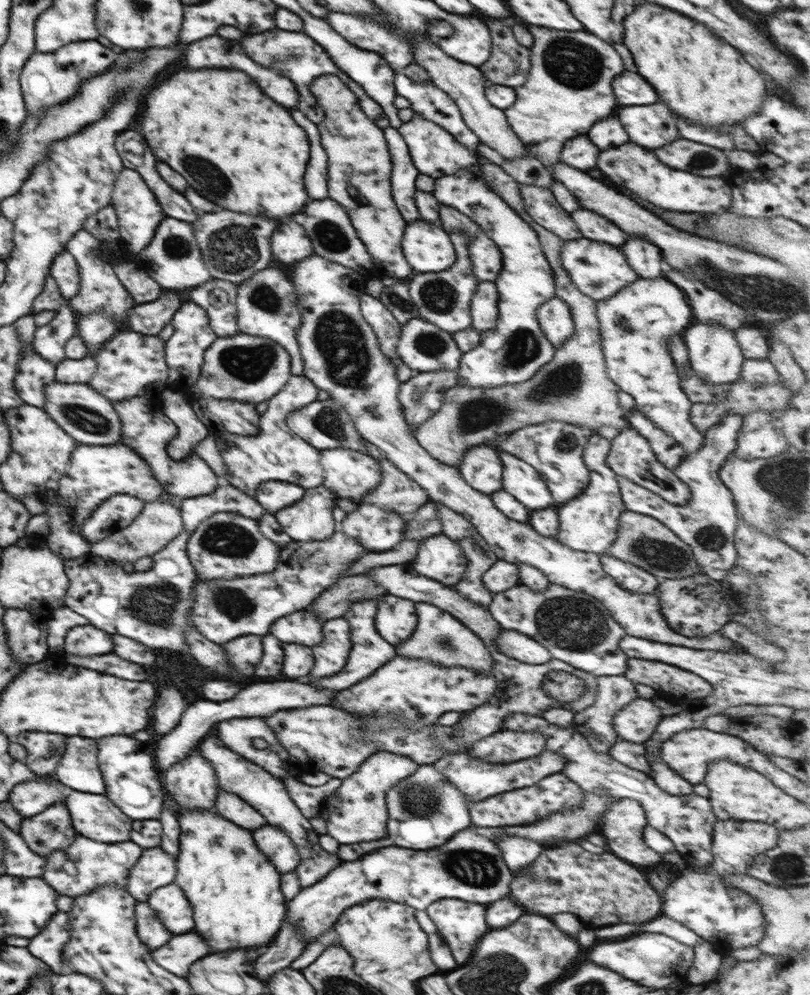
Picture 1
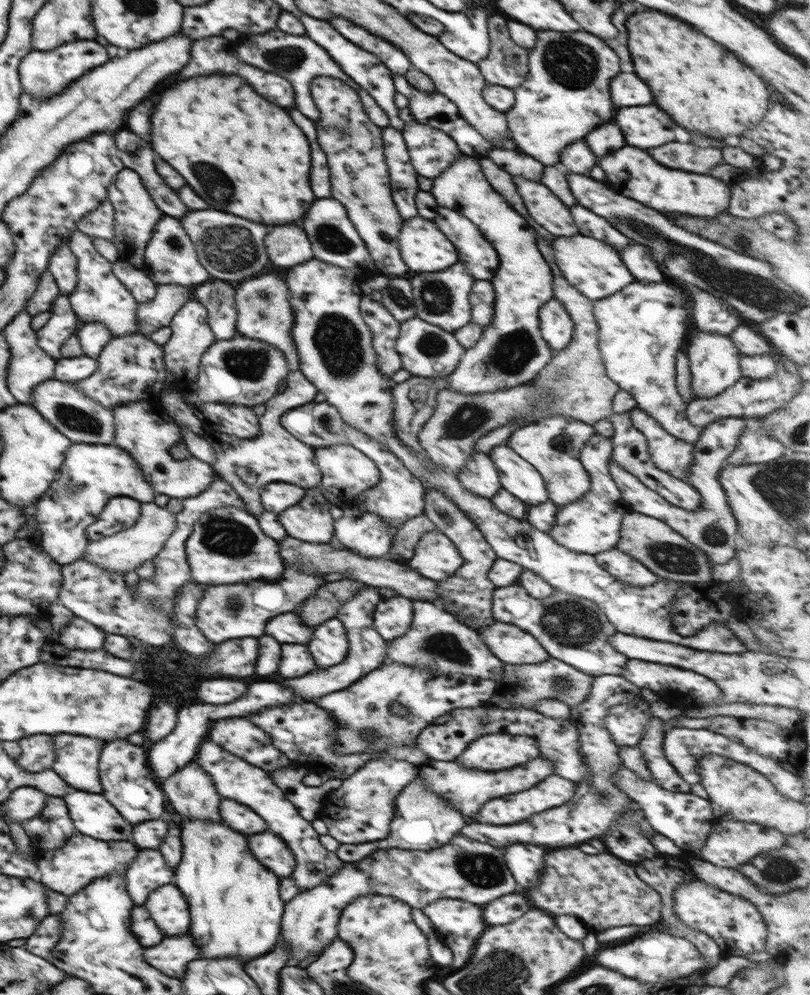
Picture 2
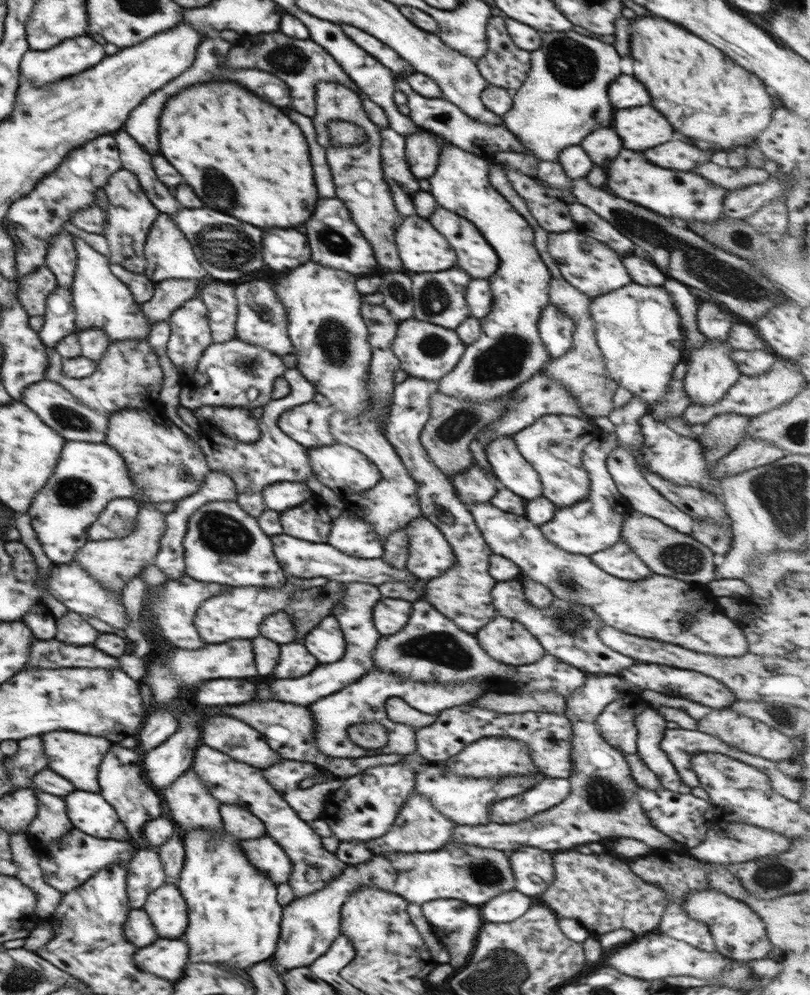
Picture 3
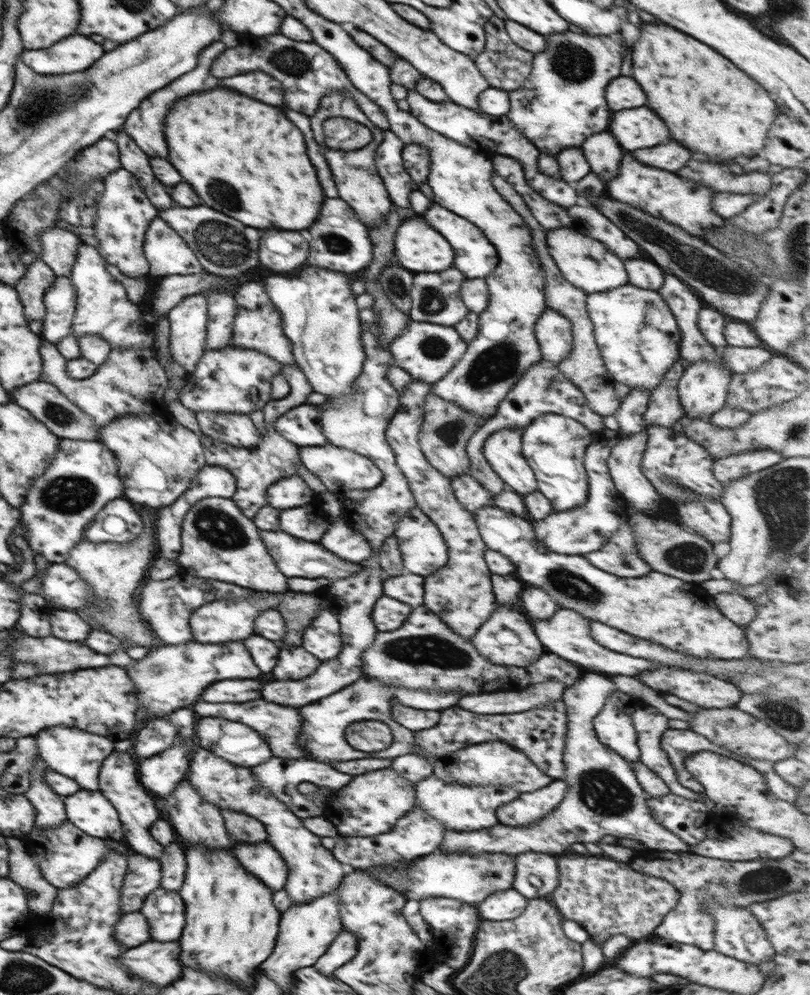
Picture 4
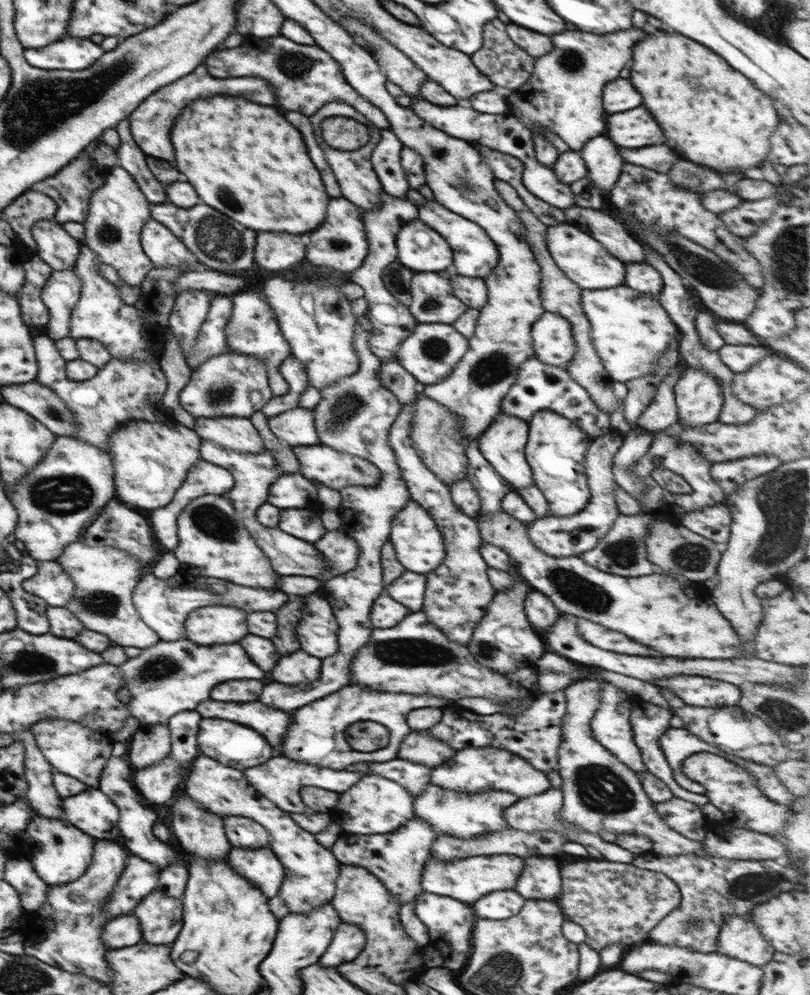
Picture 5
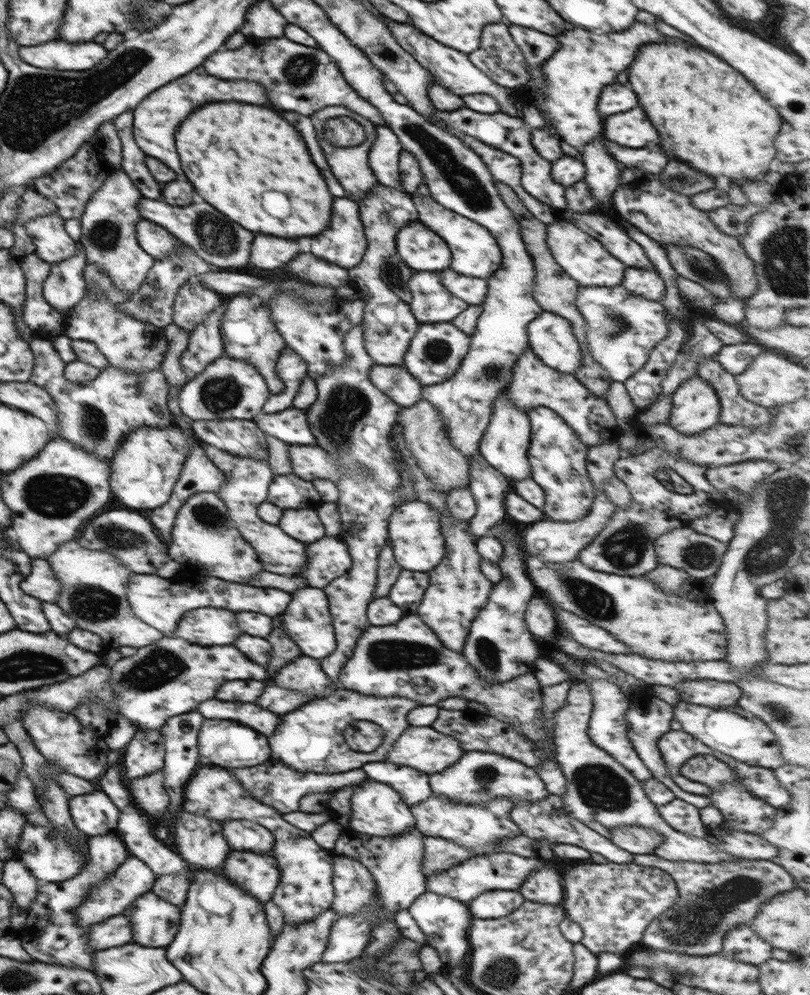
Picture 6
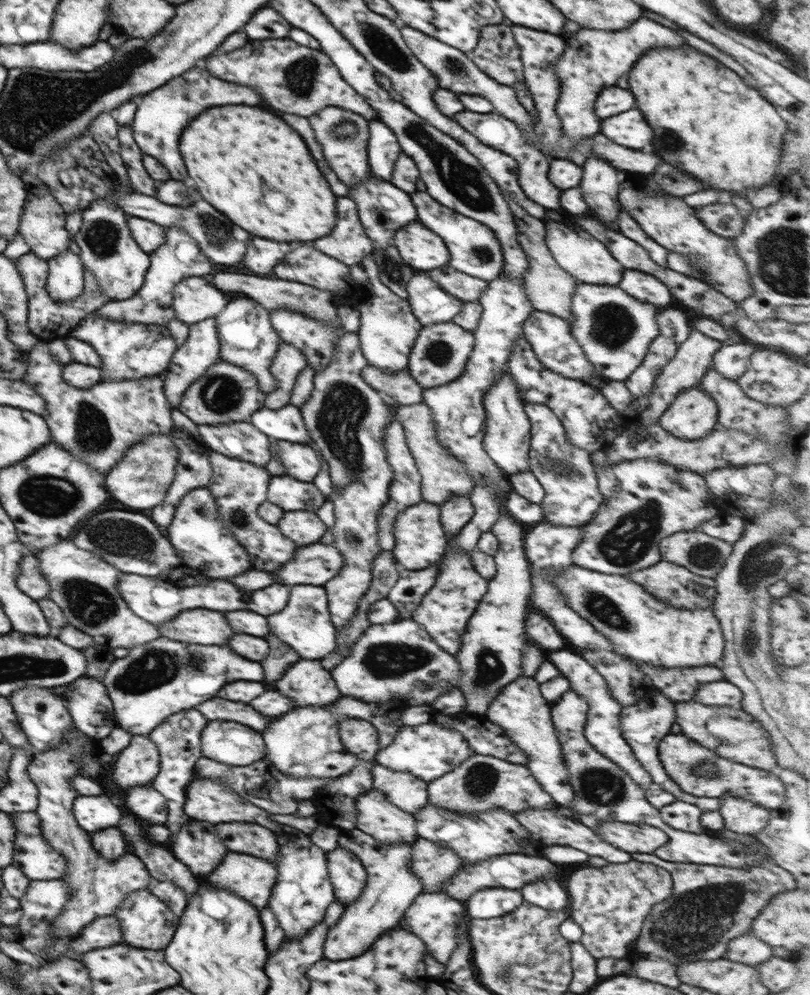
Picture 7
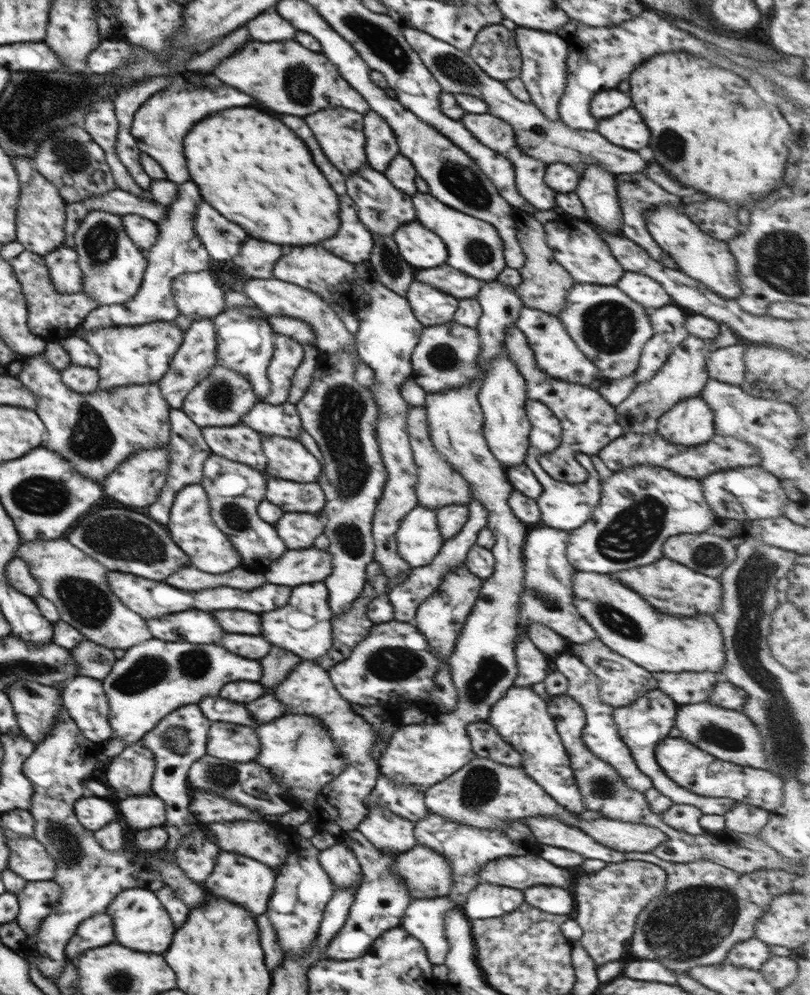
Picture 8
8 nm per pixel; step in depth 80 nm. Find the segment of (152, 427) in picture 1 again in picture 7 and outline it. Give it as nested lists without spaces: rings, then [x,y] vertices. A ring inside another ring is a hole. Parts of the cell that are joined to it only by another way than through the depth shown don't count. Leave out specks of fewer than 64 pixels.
[[[152,434],[133,444],[114,467],[106,473],[105,485],[109,494],[129,510],[143,510],[160,507],[168,487],[175,477],[175,466],[179,452],[175,441],[169,434]]]

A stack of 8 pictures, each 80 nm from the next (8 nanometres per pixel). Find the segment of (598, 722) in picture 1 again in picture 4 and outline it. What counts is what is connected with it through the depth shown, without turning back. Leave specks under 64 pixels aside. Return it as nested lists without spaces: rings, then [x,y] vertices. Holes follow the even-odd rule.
[[[585,672],[582,678],[572,686],[563,690],[562,700],[566,705],[567,712],[567,733],[565,734],[565,747],[563,750],[564,778],[561,780],[568,785],[568,788],[562,802],[554,812],[550,812],[544,820],[540,820],[538,824],[534,824],[530,828],[512,828],[512,826],[498,824],[498,826],[491,826],[490,828],[463,830],[462,832],[447,830],[438,851],[444,854],[480,854],[481,852],[500,852],[504,854],[544,852],[544,854],[560,854],[571,844],[576,844],[576,842],[582,842],[582,844],[586,844],[586,842],[597,843],[602,836],[610,834],[610,836],[616,838],[630,837],[632,840],[639,840],[645,844],[646,849],[689,852],[691,844],[684,842],[651,815],[651,808],[647,803],[648,794],[644,792],[636,779],[632,764],[616,754],[611,748],[602,744],[596,736],[593,727],[594,717],[602,710],[606,699],[614,691],[618,690],[611,677],[588,672]]]

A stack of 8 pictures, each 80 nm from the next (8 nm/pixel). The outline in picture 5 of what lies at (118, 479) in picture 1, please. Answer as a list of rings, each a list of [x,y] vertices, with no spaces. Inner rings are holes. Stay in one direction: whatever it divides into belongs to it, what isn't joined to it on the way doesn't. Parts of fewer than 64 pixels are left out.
[[[57,436],[56,440],[51,444],[49,451],[43,456],[43,459],[31,470],[27,472],[27,475],[24,475],[13,488],[11,493],[8,493],[8,501],[12,502],[14,509],[18,512],[18,524],[15,530],[16,539],[22,541],[25,544],[27,553],[31,558],[36,559],[36,561],[50,562],[56,561],[58,558],[61,558],[62,551],[69,545],[74,542],[78,542],[82,530],[96,518],[98,510],[104,509],[104,506],[114,498],[116,494],[115,489],[115,480],[114,480],[114,467],[113,462],[111,461],[111,456],[108,451],[98,448],[94,444],[88,444],[82,440],[75,439],[74,437],[69,436]]]

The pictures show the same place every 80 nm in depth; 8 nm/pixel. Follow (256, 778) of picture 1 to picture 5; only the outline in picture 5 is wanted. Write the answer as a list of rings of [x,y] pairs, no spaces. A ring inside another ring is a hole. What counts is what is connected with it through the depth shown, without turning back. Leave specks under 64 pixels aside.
[[[200,754],[202,756],[197,755],[184,778],[183,789],[197,804],[218,816],[242,816],[264,826],[271,838],[274,838],[270,848],[284,865],[284,880],[278,895],[289,912],[304,914],[331,902],[341,869],[339,860],[336,860],[332,852],[324,848],[314,834],[300,828],[287,812],[282,812],[270,800],[260,796],[250,781],[246,780],[243,771],[234,770],[228,765],[220,764],[214,757]]]

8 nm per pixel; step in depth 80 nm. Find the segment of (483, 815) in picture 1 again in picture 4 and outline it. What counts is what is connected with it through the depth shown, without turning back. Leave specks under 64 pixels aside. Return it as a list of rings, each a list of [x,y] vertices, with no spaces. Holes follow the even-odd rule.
[[[561,779],[540,788],[536,792],[518,794],[520,798],[512,800],[498,808],[498,820],[506,826],[530,826],[550,814],[562,802],[568,785]]]

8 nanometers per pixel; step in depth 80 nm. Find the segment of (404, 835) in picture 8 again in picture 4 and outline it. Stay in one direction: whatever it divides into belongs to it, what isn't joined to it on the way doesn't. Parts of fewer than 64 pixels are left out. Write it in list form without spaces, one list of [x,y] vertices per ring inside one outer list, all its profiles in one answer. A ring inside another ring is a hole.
[[[388,768],[364,772],[353,777],[350,783],[336,790],[325,816],[335,824],[340,836],[376,838],[392,830],[392,827],[416,805],[415,785]]]

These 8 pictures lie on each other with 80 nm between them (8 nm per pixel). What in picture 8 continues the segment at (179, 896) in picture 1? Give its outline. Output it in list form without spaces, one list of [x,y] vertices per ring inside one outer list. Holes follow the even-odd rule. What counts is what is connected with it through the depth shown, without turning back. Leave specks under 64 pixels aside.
[[[138,886],[119,892],[105,912],[112,916],[115,942],[138,952],[164,954],[177,931],[169,912],[158,900],[156,893]]]

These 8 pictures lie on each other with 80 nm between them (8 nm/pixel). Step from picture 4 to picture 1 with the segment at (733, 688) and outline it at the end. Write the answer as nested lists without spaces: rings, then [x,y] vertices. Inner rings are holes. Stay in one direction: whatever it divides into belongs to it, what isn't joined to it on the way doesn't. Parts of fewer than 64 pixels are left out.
[[[629,658],[623,675],[633,683],[646,684],[657,692],[662,690],[678,696],[690,694],[694,698],[706,698],[712,692],[712,686],[706,684],[706,680],[702,680],[700,676],[653,660]]]

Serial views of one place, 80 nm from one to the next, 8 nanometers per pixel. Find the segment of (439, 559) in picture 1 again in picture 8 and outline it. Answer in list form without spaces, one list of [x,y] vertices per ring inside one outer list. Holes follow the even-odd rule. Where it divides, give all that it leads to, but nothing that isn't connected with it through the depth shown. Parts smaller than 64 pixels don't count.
[[[415,507],[402,519],[396,541],[400,558],[412,569],[428,566],[445,543],[438,529],[437,510]]]

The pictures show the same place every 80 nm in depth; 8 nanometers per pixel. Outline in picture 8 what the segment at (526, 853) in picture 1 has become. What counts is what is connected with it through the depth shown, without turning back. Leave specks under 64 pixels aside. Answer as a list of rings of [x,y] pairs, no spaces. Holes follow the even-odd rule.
[[[534,886],[523,890],[525,901],[548,914],[570,914],[574,900],[570,892],[552,886]]]

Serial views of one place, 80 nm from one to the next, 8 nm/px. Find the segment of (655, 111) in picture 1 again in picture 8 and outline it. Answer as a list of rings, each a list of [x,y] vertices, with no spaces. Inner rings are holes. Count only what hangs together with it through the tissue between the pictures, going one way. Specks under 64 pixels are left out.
[[[626,108],[624,112],[618,112],[612,118],[600,120],[598,132],[608,142],[628,150],[640,150],[650,142],[650,132],[642,122],[640,112],[636,112],[634,108]]]

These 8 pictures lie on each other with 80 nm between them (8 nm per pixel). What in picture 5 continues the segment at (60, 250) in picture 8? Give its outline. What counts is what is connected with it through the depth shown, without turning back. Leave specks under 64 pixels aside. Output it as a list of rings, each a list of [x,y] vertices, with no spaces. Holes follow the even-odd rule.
[[[74,268],[65,271],[52,271],[41,292],[44,305],[50,311],[50,322],[44,334],[53,341],[69,336],[69,322],[72,309],[81,294],[81,280]]]

